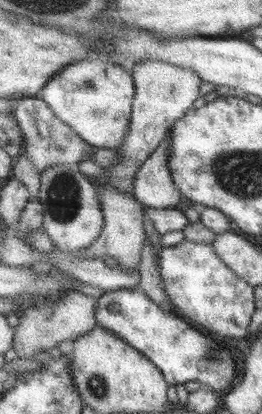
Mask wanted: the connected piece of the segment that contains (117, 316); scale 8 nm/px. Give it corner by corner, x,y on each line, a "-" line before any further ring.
137,288
105,291
97,299
95,310
97,324
107,328
126,344
151,360
163,374
169,385
185,385
198,381
222,395
230,389
234,378
234,360
226,348
222,348
214,335
196,329
182,316
162,310

